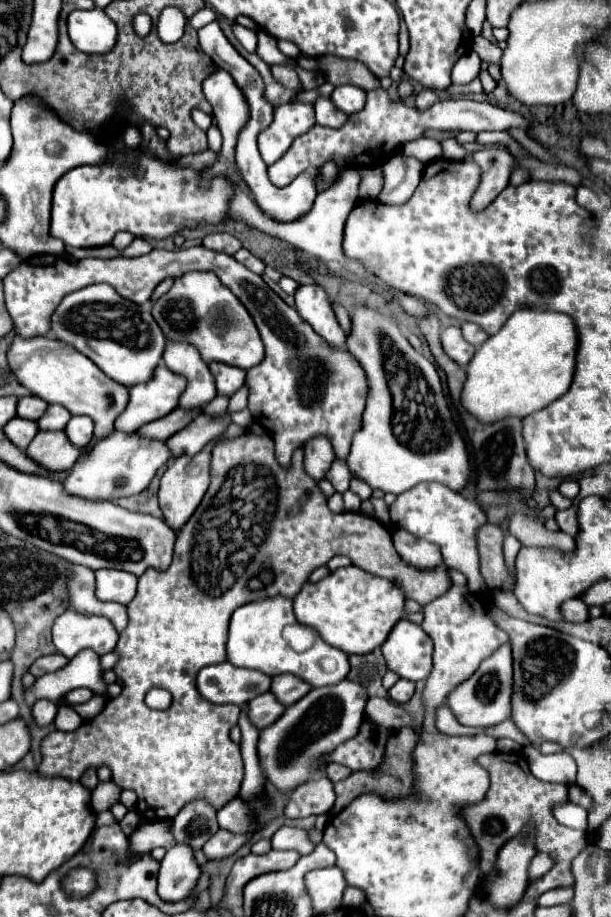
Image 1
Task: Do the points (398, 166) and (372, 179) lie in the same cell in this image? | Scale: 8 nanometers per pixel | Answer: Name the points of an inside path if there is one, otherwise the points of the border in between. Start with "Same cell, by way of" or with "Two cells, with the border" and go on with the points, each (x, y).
Two cells, with the border (378, 198), (379, 193), (383, 188), (383, 174), (380, 166)

